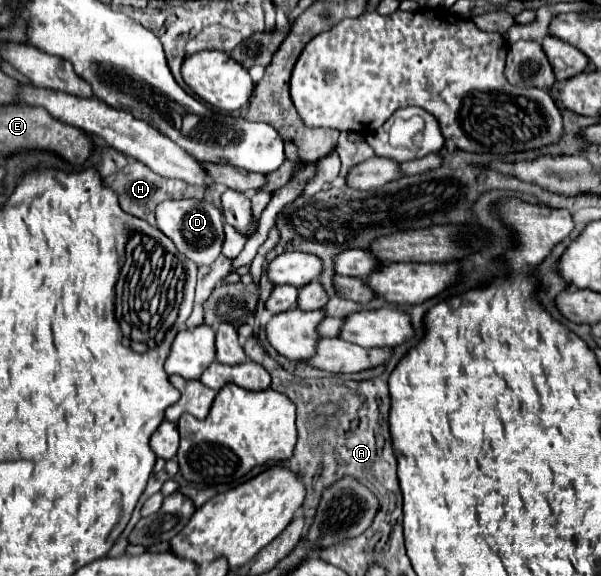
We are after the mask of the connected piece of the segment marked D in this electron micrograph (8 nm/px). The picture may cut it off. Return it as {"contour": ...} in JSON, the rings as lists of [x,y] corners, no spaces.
{"contour":[[[176,199],[176,201],[162,201],[156,209],[156,227],[168,235],[180,253],[192,259],[196,265],[210,265],[222,249],[224,241],[224,225],[222,213],[218,207],[206,199]]]}

